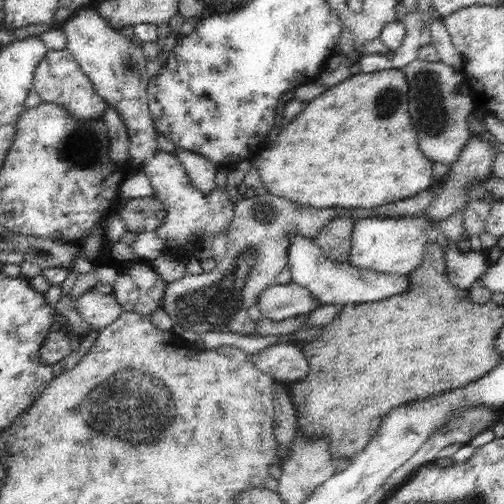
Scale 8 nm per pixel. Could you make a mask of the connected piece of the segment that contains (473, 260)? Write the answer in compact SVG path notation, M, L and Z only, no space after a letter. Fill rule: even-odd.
M448 241L444 250L446 277L459 289L469 289L484 274L488 259L481 251L462 252L456 242Z

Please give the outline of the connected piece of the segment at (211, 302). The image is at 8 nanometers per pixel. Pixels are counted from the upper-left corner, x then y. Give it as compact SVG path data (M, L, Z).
M439 181L430 188L422 190L410 198L398 200L392 204L386 204L374 209L366 208L312 208L303 207L284 197L270 193L256 194L251 198L242 198L235 204L234 216L227 231L227 248L224 256L217 259L217 266L210 272L192 274L187 272L180 280L167 283L162 309L165 310L173 321L174 329L179 331L194 331L202 334L206 332L231 332L241 335L252 335L257 332L254 321L250 319L248 308L257 304L258 297L263 290L274 284L274 279L287 266L288 247L291 243L291 236L296 233L310 237L315 240L317 232L328 224L333 218L346 215L352 217L353 222L364 217L413 217L424 212L425 208L432 202Z

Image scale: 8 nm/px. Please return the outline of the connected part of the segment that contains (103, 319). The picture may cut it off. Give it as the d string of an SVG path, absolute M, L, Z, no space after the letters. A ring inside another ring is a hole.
M96 289L78 296L74 304L80 317L96 331L113 324L123 313L112 293L101 294Z

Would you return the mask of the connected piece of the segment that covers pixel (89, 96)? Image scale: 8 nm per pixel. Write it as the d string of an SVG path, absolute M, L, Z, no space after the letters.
M68 49L47 50L43 59L33 70L33 88L43 101L63 105L77 119L98 119L109 107L108 103L96 93L92 81L84 74L82 67Z

